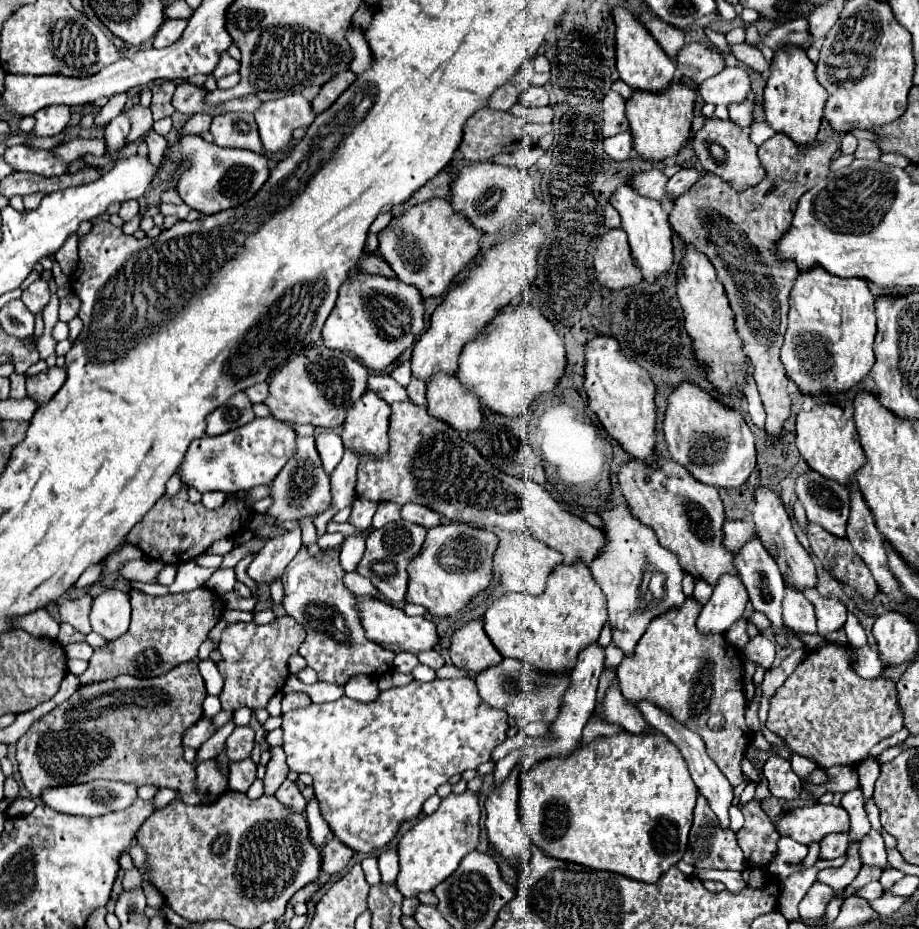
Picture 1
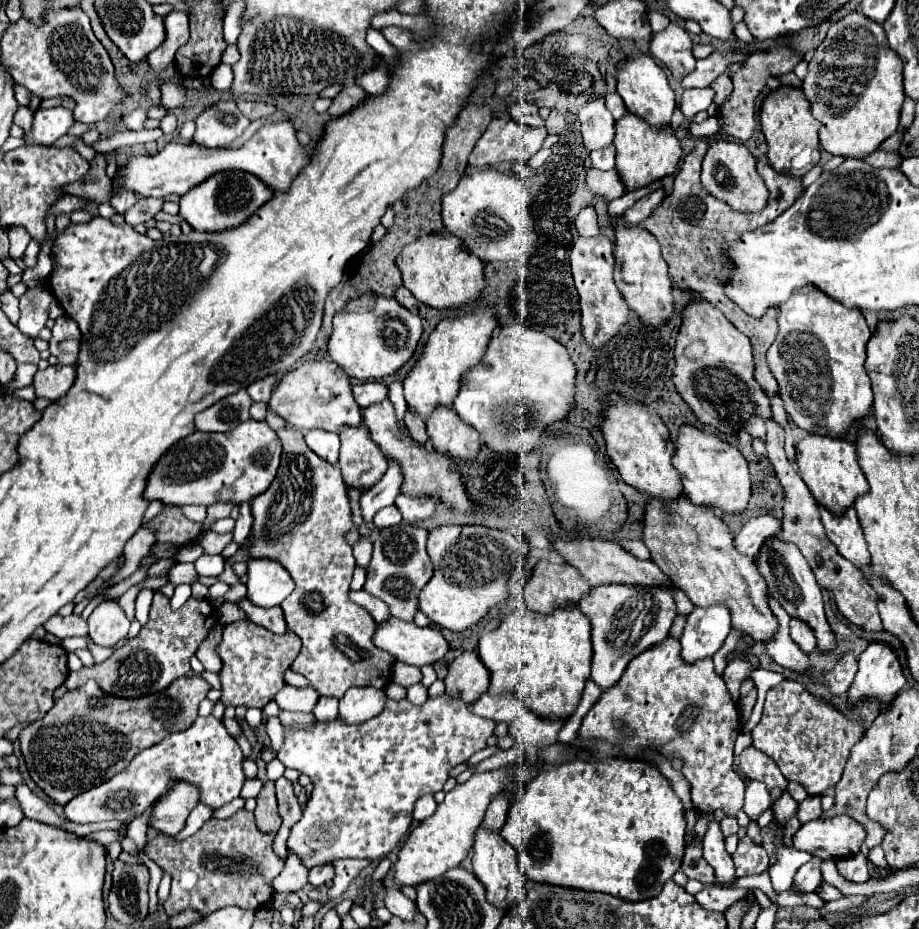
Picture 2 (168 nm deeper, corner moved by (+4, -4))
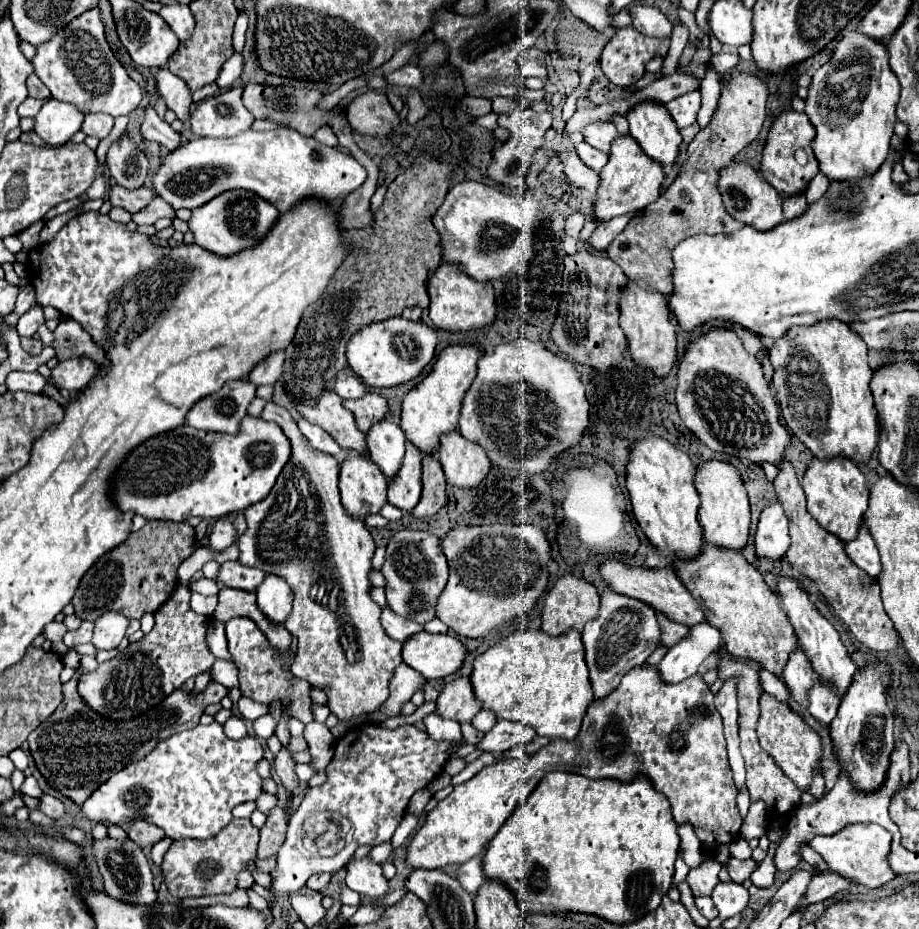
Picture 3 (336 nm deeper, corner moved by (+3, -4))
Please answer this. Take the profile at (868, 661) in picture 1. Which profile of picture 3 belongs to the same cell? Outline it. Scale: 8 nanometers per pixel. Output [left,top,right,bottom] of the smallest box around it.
[809,678,839,726]

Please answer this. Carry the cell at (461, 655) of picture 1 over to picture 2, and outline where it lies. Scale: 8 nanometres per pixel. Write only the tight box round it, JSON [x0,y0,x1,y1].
[444,650,490,704]

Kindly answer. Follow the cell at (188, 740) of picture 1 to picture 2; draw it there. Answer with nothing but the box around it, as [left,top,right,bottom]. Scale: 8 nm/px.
[64,716,246,824]

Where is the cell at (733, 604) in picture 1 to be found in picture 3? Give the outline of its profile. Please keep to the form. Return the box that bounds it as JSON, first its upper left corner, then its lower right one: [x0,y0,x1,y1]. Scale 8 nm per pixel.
[657,624,721,684]

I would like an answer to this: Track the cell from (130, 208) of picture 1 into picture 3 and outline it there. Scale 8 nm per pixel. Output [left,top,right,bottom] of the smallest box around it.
[107,132,149,190]

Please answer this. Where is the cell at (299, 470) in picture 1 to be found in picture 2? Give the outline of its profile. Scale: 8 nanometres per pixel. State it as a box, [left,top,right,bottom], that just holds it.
[250,426,394,698]

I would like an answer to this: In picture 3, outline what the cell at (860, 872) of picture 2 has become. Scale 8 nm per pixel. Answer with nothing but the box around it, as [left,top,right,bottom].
[793,874,853,912]

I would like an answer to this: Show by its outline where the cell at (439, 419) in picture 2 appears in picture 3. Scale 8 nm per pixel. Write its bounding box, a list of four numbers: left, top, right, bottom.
[437,430,491,488]

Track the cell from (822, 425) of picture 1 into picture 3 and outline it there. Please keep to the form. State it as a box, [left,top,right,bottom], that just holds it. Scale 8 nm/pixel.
[803,456,869,542]

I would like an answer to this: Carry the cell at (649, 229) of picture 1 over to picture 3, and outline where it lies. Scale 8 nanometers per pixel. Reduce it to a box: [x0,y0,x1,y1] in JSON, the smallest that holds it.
[619,284,677,380]

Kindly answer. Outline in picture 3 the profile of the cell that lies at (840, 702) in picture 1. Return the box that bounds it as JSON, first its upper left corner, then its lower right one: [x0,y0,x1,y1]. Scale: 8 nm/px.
[757,694,821,790]

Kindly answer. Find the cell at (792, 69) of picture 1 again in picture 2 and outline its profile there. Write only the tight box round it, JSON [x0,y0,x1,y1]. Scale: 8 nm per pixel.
[760,86,820,176]

